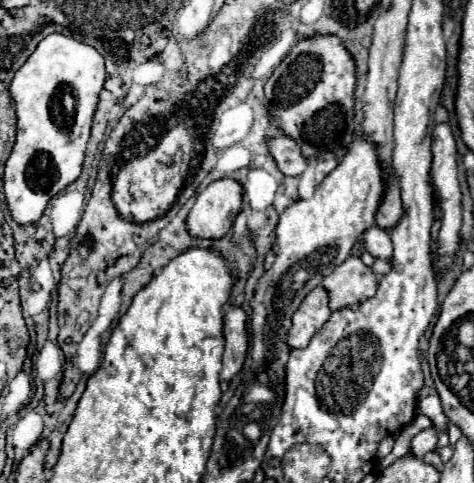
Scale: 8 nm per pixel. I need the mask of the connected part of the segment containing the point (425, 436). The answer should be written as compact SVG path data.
M435 428L421 430L421 432L413 438L413 442L411 442L411 450L415 450L415 456L417 456L417 458L421 458L423 454L427 454L427 452L435 450L437 440L439 440L439 434L437 434L437 430L435 430Z

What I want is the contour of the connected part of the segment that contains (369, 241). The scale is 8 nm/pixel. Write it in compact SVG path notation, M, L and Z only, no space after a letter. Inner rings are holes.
M373 226L373 228L369 228L365 232L363 242L365 242L365 248L375 258L381 258L385 262L391 262L391 236L389 236L389 232L381 230L379 226Z

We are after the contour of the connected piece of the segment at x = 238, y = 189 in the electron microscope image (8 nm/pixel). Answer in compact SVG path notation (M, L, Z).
M233 178L211 182L189 212L187 230L199 238L221 238L235 222L243 204L243 186Z

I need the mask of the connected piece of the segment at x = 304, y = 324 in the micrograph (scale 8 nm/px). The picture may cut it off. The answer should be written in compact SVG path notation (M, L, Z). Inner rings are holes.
M323 286L313 288L305 298L303 304L291 316L291 328L287 332L287 346L289 348L305 348L313 334L329 320L329 296Z

